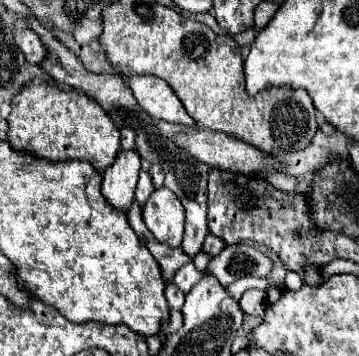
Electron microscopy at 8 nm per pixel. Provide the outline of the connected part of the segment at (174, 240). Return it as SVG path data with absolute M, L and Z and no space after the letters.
M159 187L153 191L149 201L143 205L143 223L153 237L169 247L179 247L183 239L185 209L173 191Z

